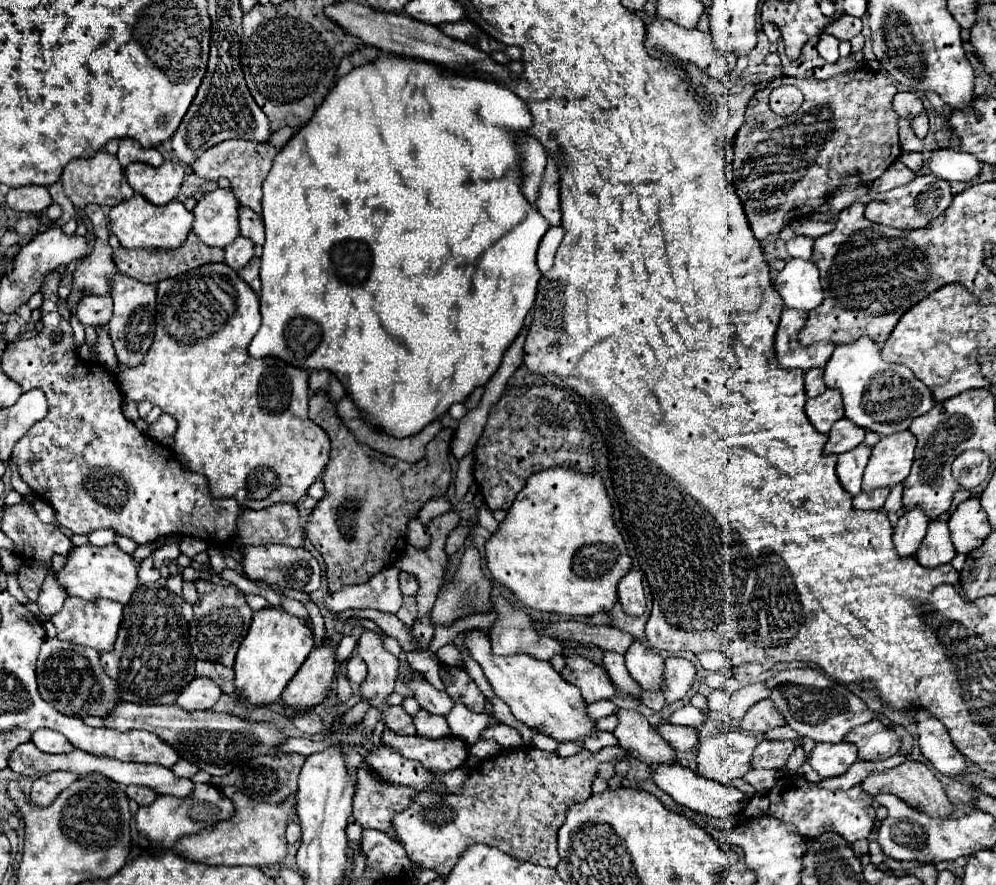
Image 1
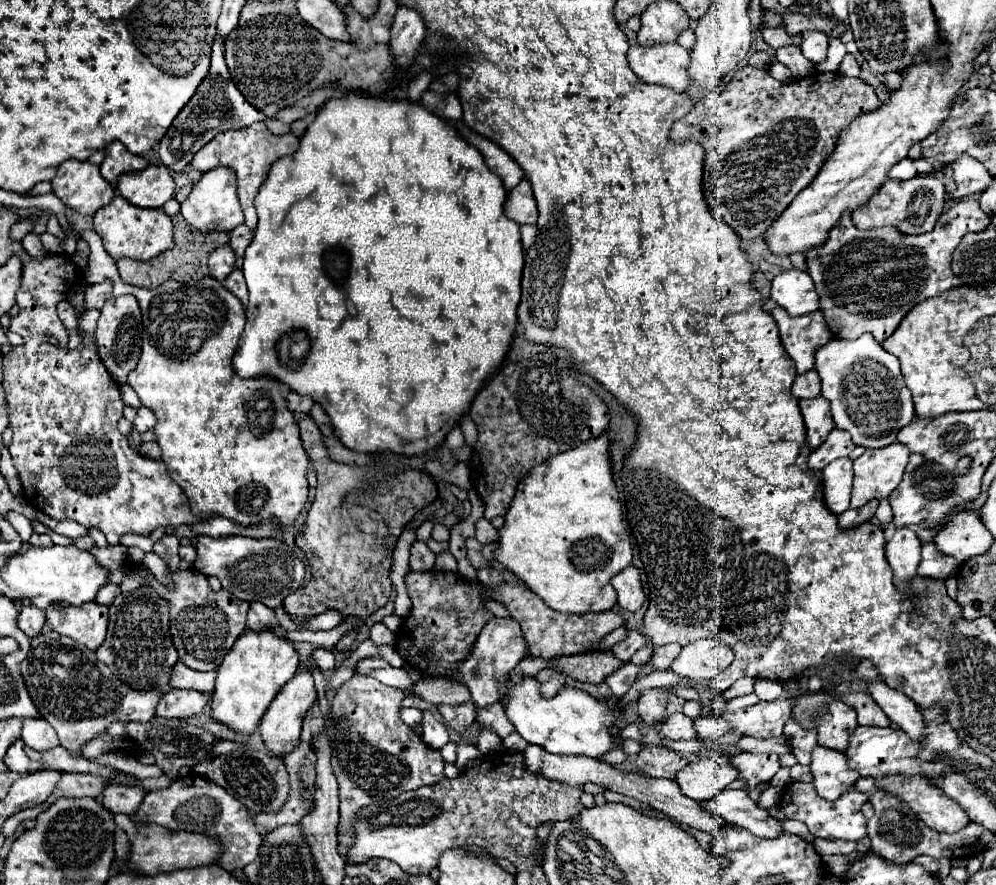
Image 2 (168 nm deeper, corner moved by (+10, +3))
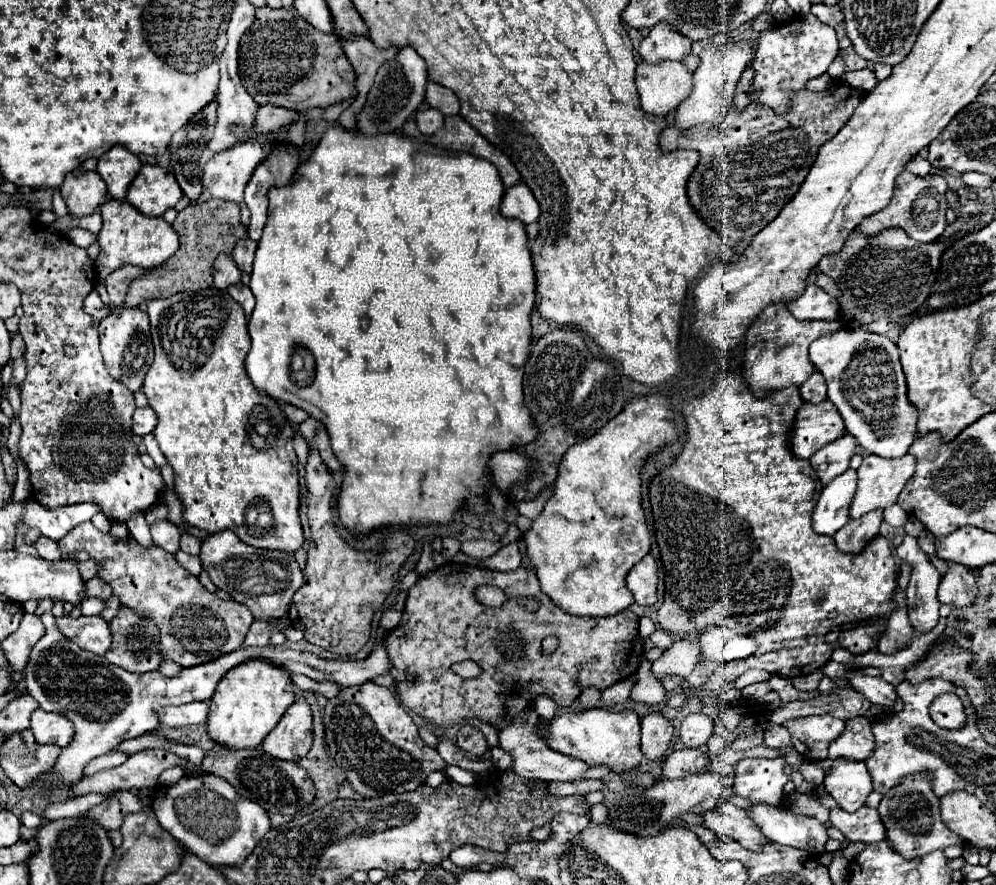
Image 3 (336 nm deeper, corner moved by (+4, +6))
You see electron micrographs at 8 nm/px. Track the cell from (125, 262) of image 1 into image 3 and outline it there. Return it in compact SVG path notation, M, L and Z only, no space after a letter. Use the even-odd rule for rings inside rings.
M206 201L202 205L194 203L180 211L172 225L180 225L180 251L168 263L160 265L158 269L150 269L150 273L140 277L138 281L132 281L124 303L126 307L140 307L150 299L166 299L174 293L212 287L214 259L220 253L230 255L236 241L248 237L246 227L240 223L240 209L232 201Z

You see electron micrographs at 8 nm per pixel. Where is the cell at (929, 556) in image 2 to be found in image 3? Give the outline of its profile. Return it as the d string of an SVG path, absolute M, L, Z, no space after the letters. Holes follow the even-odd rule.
M950 563L950 571L942 577L938 587L938 599L940 603L950 603L958 609L964 609L966 605L974 603L976 591L976 579L972 571L964 565Z

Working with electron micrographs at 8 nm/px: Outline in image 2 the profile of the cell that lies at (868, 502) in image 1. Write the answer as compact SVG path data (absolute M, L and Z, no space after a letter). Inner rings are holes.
M870 500L870 502L864 504L862 508L850 508L850 510L842 512L842 514L838 516L838 524L840 524L840 528L858 526L858 524L870 520L870 518L874 516L876 508L878 508L878 500Z

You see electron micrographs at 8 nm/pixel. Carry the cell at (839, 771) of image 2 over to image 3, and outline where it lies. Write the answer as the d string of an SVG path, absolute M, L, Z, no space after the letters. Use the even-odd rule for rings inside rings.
M846 759L834 761L834 767L826 775L824 783L826 791L834 797L834 801L844 811L850 813L858 811L866 803L866 797L872 791L866 763L858 761L846 761Z

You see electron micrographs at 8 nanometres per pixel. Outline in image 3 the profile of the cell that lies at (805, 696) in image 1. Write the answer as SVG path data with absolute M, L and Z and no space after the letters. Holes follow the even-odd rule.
M856 717L846 721L846 731L830 745L828 759L850 759L850 761L866 761L874 751L874 735L872 725L864 717Z

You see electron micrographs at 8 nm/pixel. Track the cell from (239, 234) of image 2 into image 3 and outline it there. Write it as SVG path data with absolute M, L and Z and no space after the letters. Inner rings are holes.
M242 239L236 243L234 251L232 251L232 261L236 263L236 267L244 273L252 273L252 261L254 261L254 253L256 253L256 243Z

